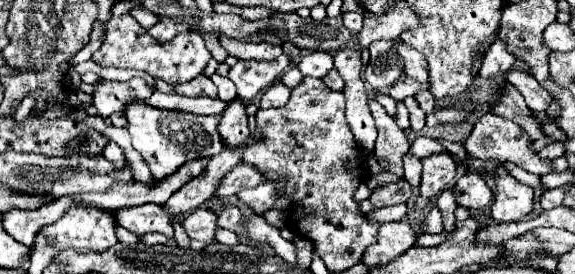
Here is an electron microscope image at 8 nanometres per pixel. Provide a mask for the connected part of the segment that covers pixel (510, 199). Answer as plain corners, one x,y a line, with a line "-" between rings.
496,166
492,170
496,186
494,186
494,202
490,206
490,216
496,224
518,222
534,208
534,190
530,186
520,184
504,166

